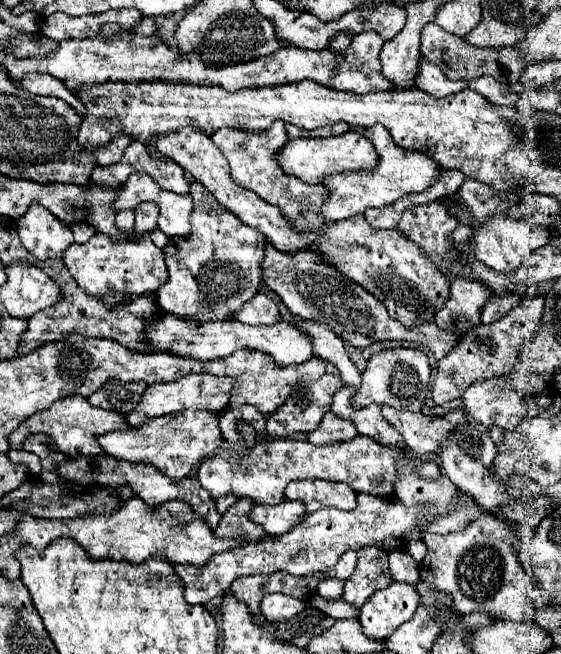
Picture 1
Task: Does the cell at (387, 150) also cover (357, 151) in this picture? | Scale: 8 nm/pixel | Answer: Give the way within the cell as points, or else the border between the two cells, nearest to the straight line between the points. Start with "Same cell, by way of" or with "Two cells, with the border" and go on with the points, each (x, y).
Two cells, with the border (322, 183), (327, 175), (362, 170), (372, 171), (372, 168), (376, 167), (378, 155), (373, 141), (368, 140), (363, 133)

